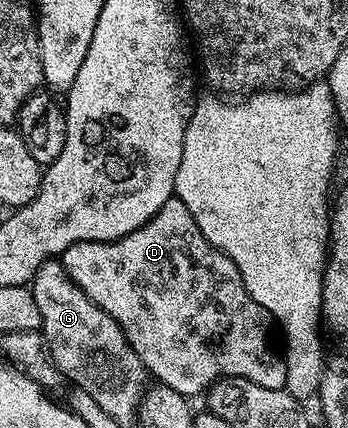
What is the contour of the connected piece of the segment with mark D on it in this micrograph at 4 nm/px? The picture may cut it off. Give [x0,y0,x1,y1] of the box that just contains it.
[62,196,286,396]

